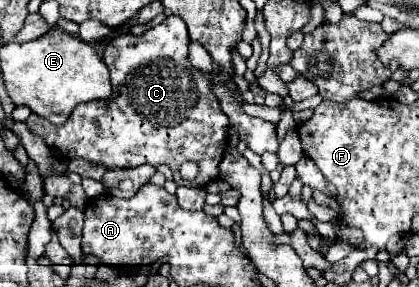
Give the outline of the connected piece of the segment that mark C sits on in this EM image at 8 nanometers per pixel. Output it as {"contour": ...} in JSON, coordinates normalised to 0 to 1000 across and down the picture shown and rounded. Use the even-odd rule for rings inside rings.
{"contour":[[[401,56],[387,84],[334,125],[305,111],[267,132],[248,174],[248,216],[263,237],[272,341],[263,355],[205,355],[205,369],[186,369],[148,439],[119,439],[119,425],[91,411],[91,397],[72,397],[62,439],[148,551],[200,551],[220,571],[248,578],[253,592],[396,571],[411,585],[420,641],[492,648],[501,627],[520,620],[520,571],[542,509],[544,411],[530,397],[511,328],[501,328],[501,272],[482,265],[449,216],[449,153],[444,84],[425,56]],[[449,557],[468,564],[477,585],[477,606],[453,634],[430,613],[430,578]]]}

